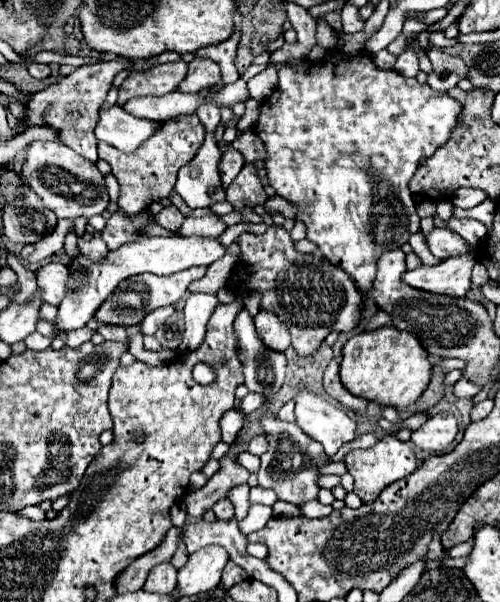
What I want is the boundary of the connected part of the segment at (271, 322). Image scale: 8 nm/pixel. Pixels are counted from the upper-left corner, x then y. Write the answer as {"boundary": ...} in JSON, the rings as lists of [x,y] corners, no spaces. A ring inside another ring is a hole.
{"boundary":[[[260,310],[254,316],[254,324],[258,330],[258,336],[262,338],[262,342],[274,350],[286,350],[290,346],[290,332],[288,328],[278,320],[278,316],[274,312],[266,312]]]}

